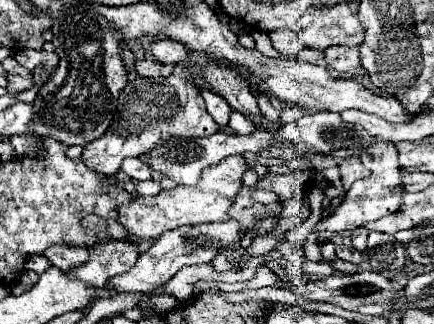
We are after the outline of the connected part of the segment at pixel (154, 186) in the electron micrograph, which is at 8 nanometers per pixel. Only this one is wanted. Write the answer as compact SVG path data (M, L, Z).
M152 173L152 179L138 183L138 193L140 195L156 195L160 191L160 181L162 181L162 173Z

